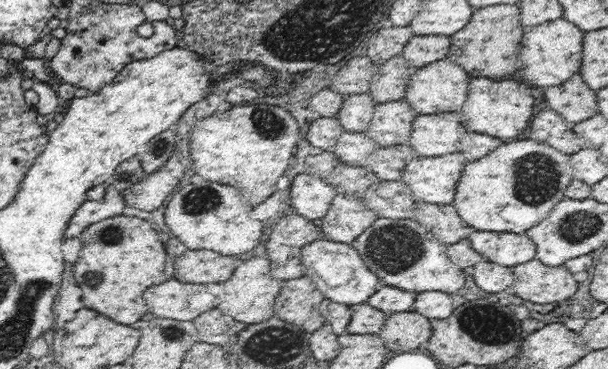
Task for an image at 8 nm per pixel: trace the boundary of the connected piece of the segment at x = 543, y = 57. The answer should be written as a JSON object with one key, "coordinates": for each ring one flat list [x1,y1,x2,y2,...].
{"coordinates":[[563,17,549,24,539,24,535,28,529,28,529,32,525,32,519,46,519,58,523,62,525,78,535,86,549,88,555,84,563,84,571,76,577,75,581,68,584,33,576,24]]}

